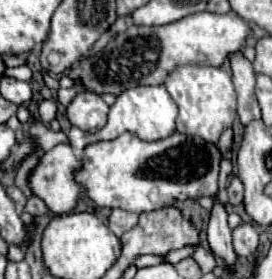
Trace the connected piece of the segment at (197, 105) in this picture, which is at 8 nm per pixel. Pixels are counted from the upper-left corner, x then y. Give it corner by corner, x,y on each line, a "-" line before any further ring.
178,66
166,76
164,86
180,110
176,120
178,132
218,142
222,130
232,126
236,116
236,92
232,76
226,70
214,66

